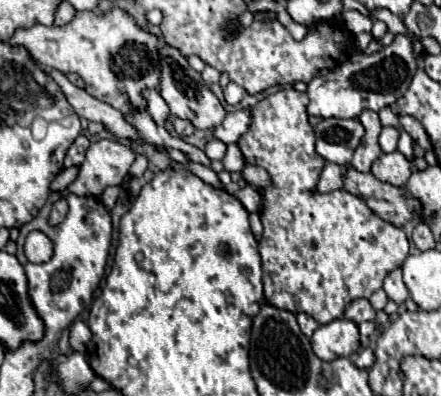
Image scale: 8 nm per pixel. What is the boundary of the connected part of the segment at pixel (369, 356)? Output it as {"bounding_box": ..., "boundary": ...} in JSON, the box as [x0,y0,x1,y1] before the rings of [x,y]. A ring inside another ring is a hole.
{"bounding_box":[354,348,374,370],"boundary":[[[364,348],[364,350],[358,354],[358,358],[356,358],[354,364],[356,364],[358,368],[368,370],[368,368],[374,364],[374,352],[372,352],[372,348]]]}

